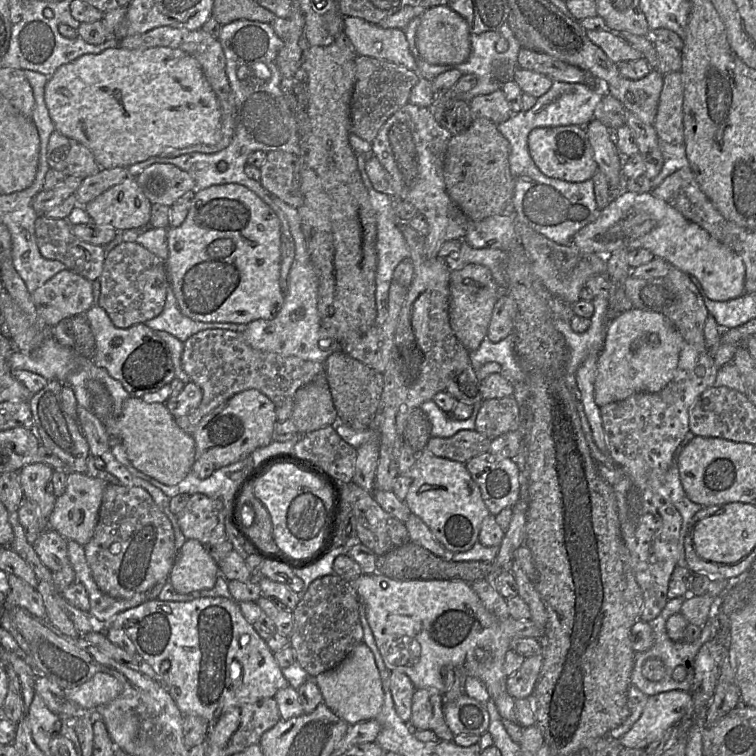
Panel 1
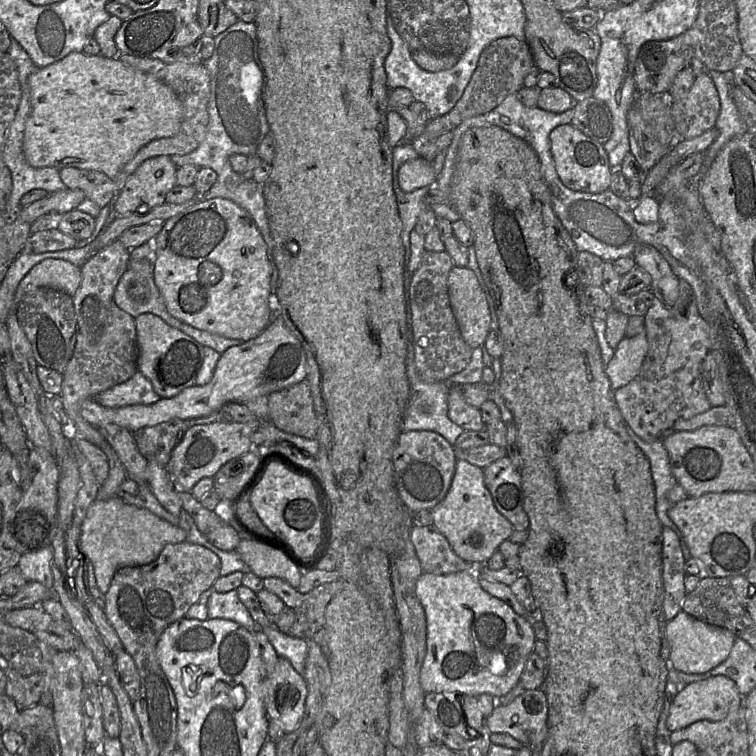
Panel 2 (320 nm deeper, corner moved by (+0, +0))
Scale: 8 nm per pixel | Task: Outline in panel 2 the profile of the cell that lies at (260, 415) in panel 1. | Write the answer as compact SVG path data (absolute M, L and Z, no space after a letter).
M255 418L246 423L225 423L215 421L209 424L190 426L181 441L171 452L167 470L178 491L191 492L193 486L204 477L214 477L221 466L240 457L253 448L251 433L261 420Z

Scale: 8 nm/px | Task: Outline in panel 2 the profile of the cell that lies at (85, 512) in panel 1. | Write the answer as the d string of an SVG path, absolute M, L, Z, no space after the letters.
M119 496L95 499L81 524L79 536L82 554L92 563L97 587L103 595L109 590L111 580L119 569L149 564L157 559L167 544L185 540L186 532L178 525L145 508L128 504Z

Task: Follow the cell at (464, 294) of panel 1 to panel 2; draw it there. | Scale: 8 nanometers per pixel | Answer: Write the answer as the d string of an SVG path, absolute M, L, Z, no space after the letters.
M454 265L448 275L448 295L464 341L473 349L483 346L490 331L491 314L474 271Z

